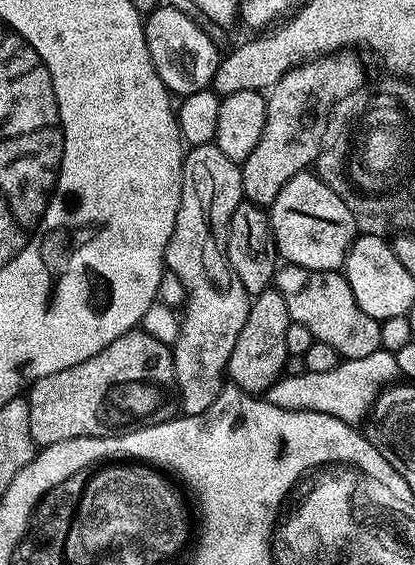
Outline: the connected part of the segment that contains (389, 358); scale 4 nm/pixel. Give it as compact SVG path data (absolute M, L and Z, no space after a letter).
M380 348L369 352L369 356L340 361L339 366L330 372L307 372L301 376L280 376L265 391L265 401L277 408L321 412L342 422L359 424L366 419L381 387L394 381L399 375L394 353Z

